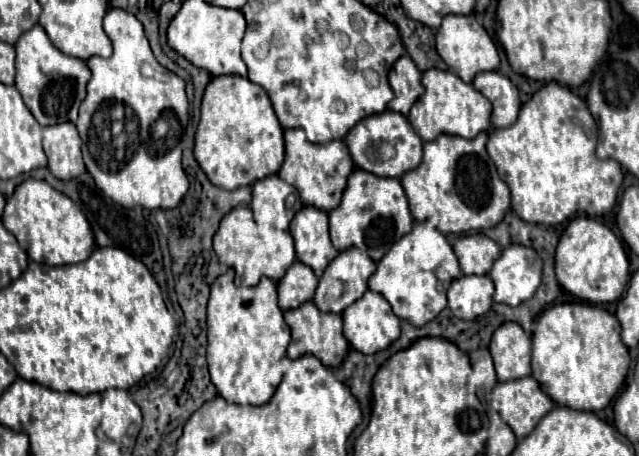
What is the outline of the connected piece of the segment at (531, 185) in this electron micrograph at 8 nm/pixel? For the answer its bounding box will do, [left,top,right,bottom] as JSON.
[487,82,623,226]

